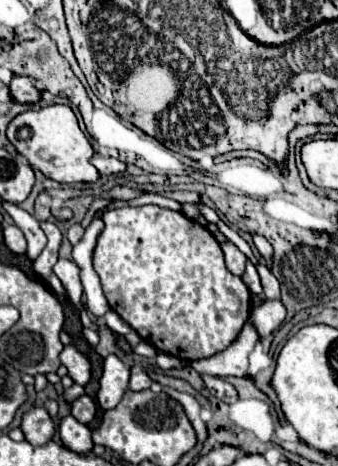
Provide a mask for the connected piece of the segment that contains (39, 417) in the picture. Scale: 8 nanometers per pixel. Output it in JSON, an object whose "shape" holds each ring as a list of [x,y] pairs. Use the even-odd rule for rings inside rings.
{"shape":[[[35,407],[23,415],[21,431],[31,445],[45,445],[55,435],[55,425],[45,407]]]}

